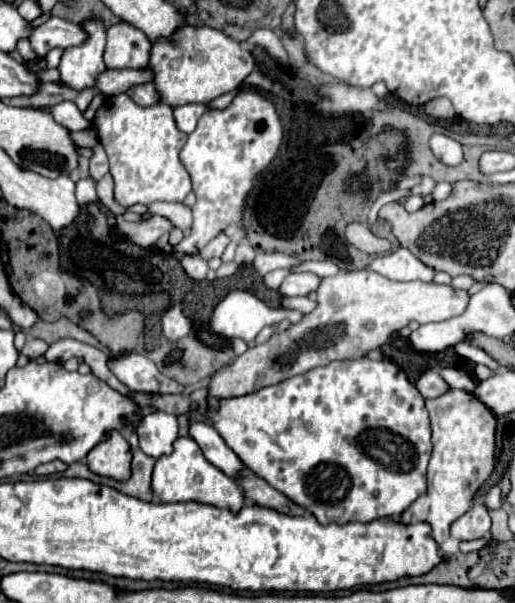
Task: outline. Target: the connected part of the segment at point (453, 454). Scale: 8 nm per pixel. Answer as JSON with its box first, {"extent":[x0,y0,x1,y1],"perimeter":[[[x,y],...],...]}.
{"extent":[395,389,497,543],"perimeter":[[[451,389],[437,399],[427,399],[433,431],[433,457],[427,469],[427,493],[421,495],[403,515],[395,517],[401,523],[427,521],[433,527],[433,537],[443,543],[449,537],[449,525],[473,507],[475,493],[495,469],[495,429],[497,417],[477,401],[475,395]]]}

